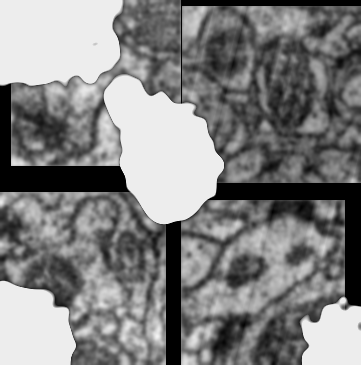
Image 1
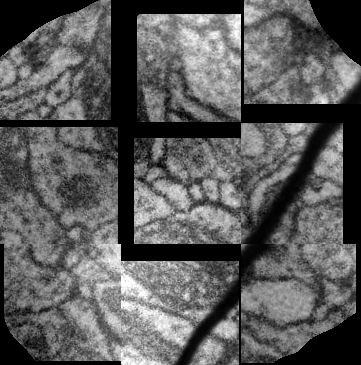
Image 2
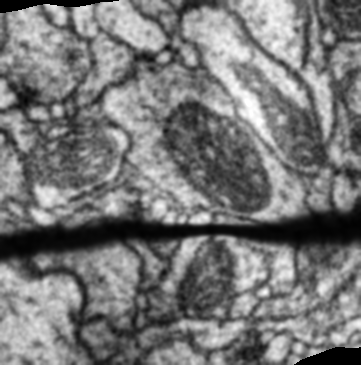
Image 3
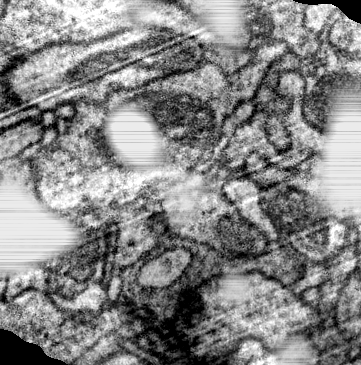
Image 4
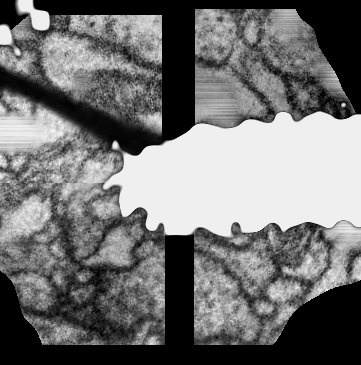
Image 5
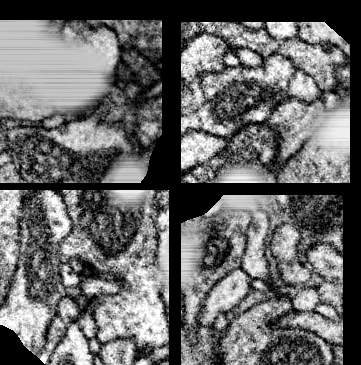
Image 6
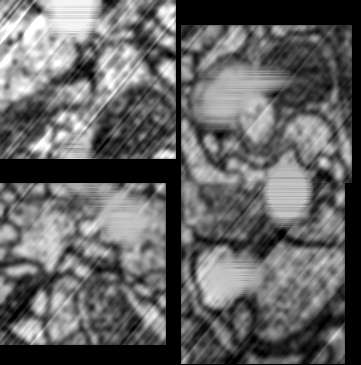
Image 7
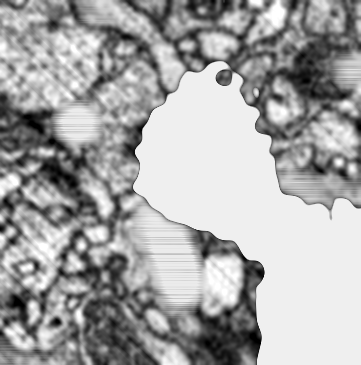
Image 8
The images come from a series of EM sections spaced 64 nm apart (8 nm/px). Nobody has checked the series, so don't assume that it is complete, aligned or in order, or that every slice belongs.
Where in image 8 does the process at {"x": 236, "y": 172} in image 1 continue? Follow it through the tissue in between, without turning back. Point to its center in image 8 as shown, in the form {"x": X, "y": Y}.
{"x": 58, "y": 325}

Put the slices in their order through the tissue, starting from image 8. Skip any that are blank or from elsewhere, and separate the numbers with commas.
8, 7, 6, 5, 4, 3, 2, 1

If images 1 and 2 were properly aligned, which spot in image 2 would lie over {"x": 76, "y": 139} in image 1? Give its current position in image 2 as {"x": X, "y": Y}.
{"x": 288, "y": 34}

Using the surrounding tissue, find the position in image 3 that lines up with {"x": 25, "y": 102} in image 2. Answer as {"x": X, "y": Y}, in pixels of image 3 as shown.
{"x": 277, "y": 303}

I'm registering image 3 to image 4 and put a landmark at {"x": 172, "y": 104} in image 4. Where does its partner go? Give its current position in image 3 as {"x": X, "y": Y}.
{"x": 246, "y": 159}

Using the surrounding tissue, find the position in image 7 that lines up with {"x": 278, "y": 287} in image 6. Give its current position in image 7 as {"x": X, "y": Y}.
{"x": 196, "y": 98}

